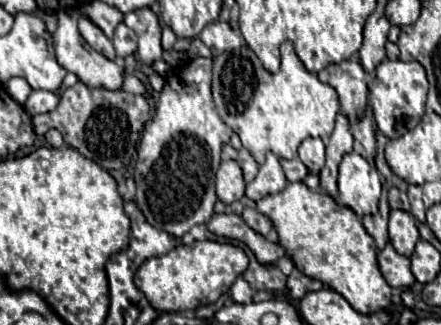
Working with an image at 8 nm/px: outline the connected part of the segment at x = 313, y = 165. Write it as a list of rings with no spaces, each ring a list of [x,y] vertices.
[[[322,139],[302,141],[298,155],[310,173],[320,173],[320,169],[324,167],[324,143],[322,143]]]

